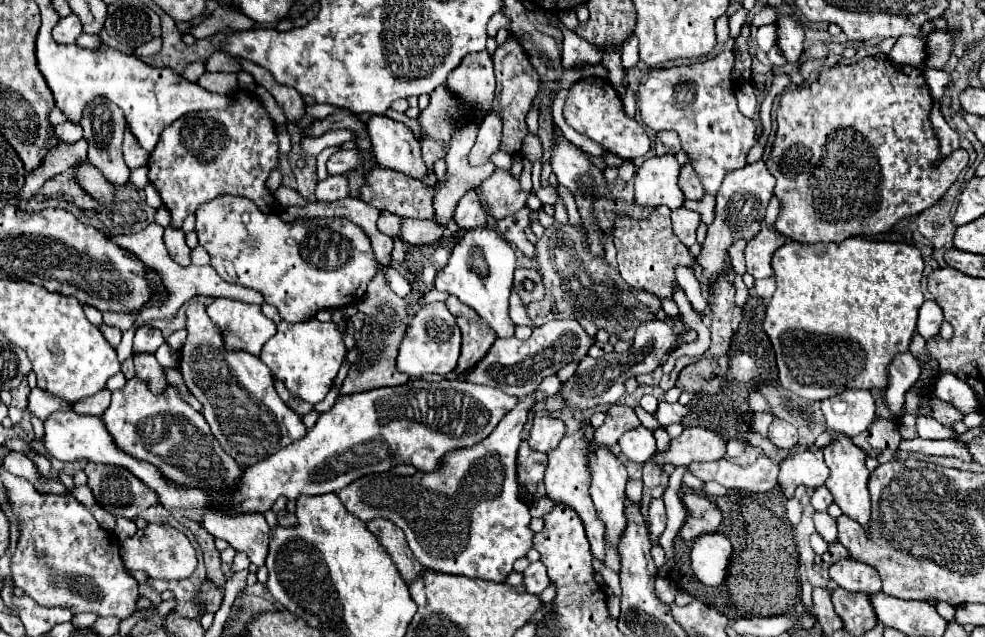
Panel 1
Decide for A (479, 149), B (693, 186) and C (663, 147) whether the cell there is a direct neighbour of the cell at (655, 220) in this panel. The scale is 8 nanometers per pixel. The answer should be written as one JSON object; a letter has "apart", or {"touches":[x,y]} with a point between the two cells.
{"A":"apart","B":"apart","C":"apart"}

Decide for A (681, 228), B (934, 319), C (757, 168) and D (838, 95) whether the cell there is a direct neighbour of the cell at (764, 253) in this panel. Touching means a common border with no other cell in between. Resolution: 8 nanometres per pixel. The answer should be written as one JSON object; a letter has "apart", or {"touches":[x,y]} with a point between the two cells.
{"A":"apart","B":"apart","C":{"touches":[757,233]},"D":{"touches":[780,233]}}

